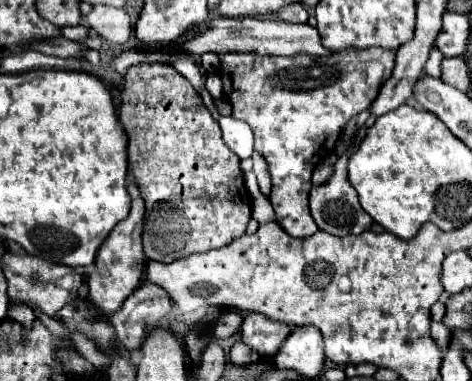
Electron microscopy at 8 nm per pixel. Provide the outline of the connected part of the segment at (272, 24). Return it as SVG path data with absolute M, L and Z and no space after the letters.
M216 18L208 22L208 30L198 34L194 40L180 44L168 45L176 50L190 52L190 54L226 54L226 52L256 52L256 54L278 54L278 56L296 56L296 54L308 54L308 56L328 56L332 50L322 46L320 34L310 24L292 24L292 22L278 22L272 18Z

